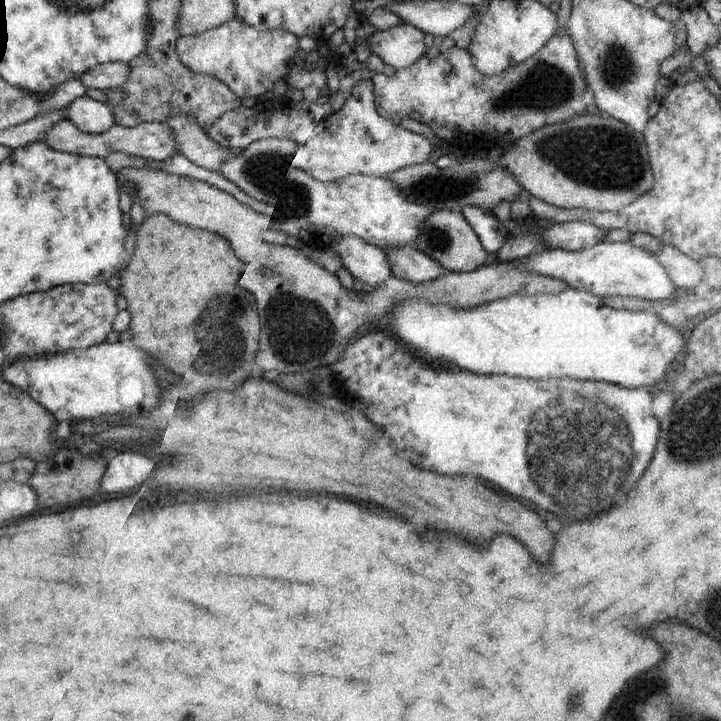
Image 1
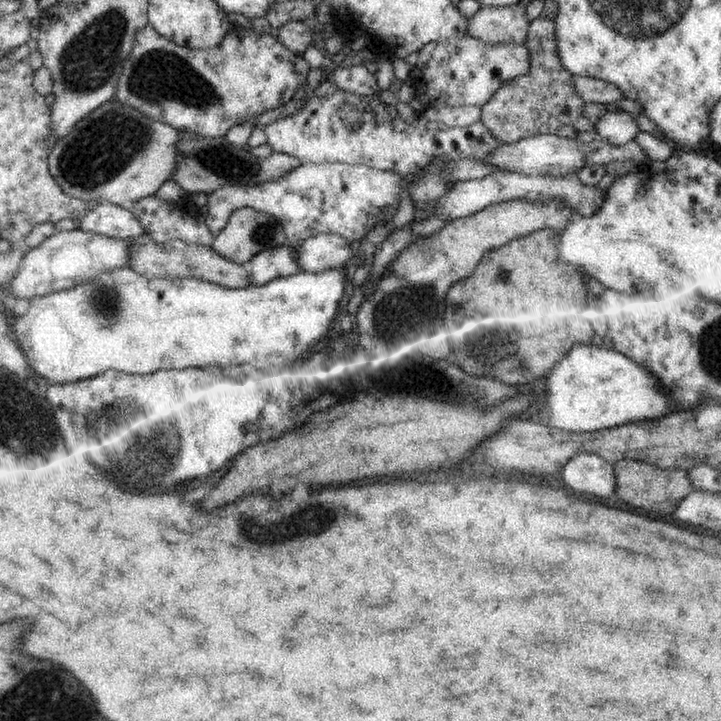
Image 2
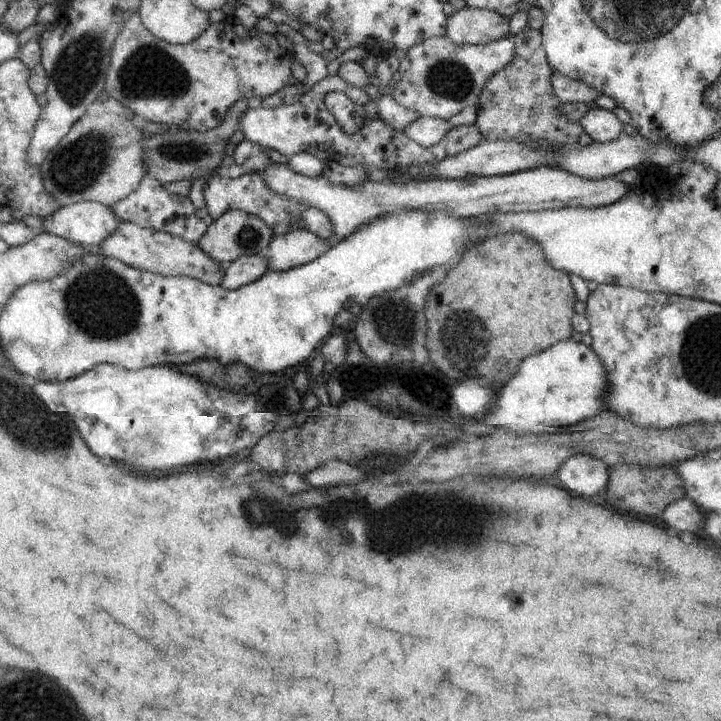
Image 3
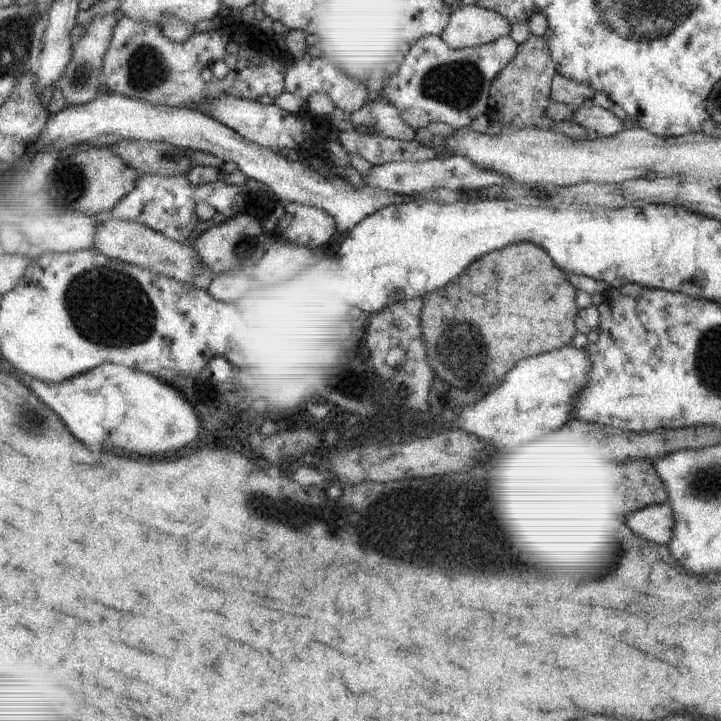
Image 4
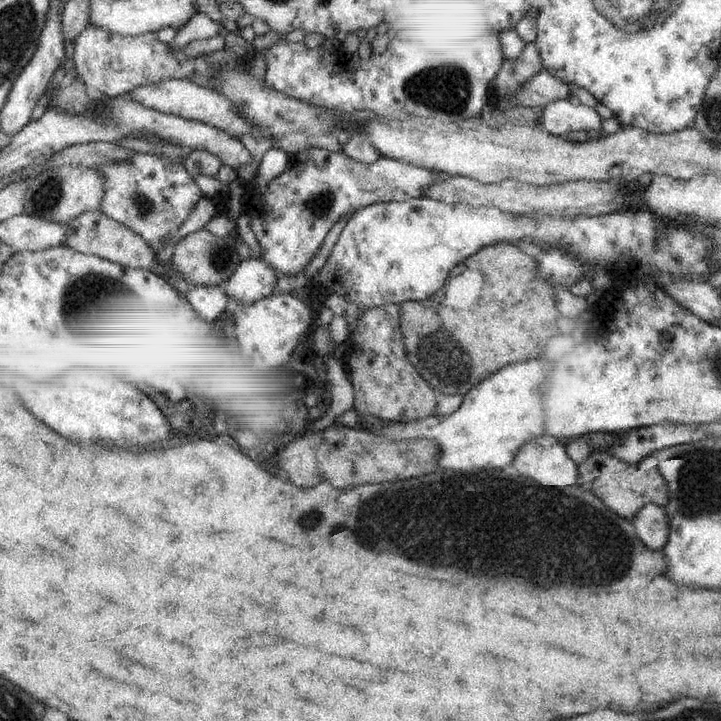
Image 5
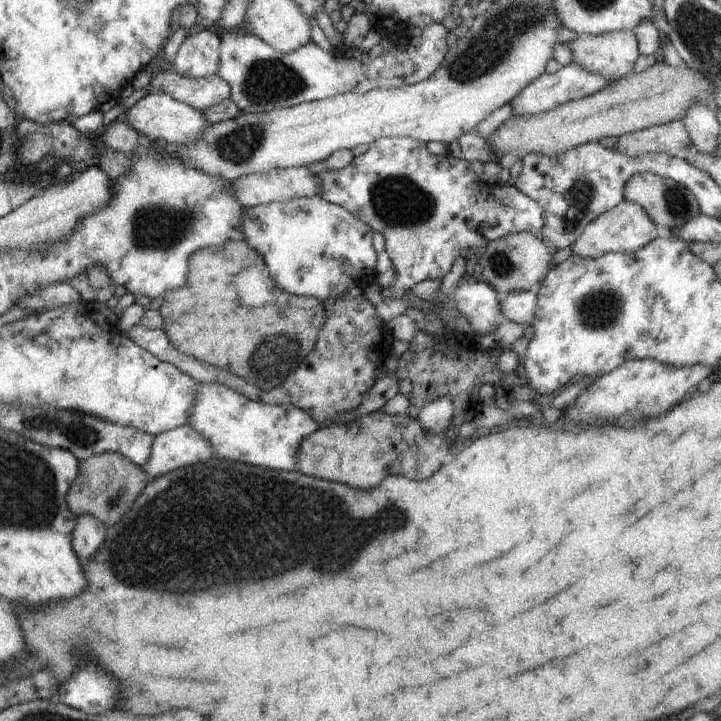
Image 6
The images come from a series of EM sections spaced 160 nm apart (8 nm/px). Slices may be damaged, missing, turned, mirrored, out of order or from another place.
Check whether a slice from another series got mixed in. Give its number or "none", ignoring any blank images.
none

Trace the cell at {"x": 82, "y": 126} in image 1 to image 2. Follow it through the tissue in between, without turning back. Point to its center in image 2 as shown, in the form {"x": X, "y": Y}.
{"x": 618, "y": 128}

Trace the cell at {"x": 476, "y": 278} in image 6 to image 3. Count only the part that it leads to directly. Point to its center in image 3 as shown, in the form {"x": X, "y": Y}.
{"x": 286, "y": 251}

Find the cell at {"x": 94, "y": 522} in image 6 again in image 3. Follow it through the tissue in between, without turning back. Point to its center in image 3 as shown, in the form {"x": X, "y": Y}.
{"x": 684, "y": 516}

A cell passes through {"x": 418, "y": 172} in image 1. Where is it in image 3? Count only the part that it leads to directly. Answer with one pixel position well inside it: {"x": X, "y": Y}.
{"x": 185, "y": 155}

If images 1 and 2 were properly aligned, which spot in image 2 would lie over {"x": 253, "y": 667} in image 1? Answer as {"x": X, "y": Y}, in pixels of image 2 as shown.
{"x": 467, "y": 655}

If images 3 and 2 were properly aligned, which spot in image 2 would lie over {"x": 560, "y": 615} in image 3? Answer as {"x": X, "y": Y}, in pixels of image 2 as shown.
{"x": 556, "y": 613}

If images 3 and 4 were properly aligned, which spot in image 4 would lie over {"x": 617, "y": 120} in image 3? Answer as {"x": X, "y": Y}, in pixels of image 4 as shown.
{"x": 626, "y": 121}

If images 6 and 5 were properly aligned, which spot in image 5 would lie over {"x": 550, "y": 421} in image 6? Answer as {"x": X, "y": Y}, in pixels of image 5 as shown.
{"x": 161, "y": 424}

